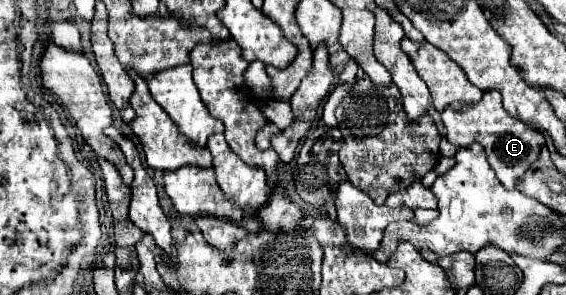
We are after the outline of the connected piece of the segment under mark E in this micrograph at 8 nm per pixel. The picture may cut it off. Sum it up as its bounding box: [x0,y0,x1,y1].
[441,90,545,190]

